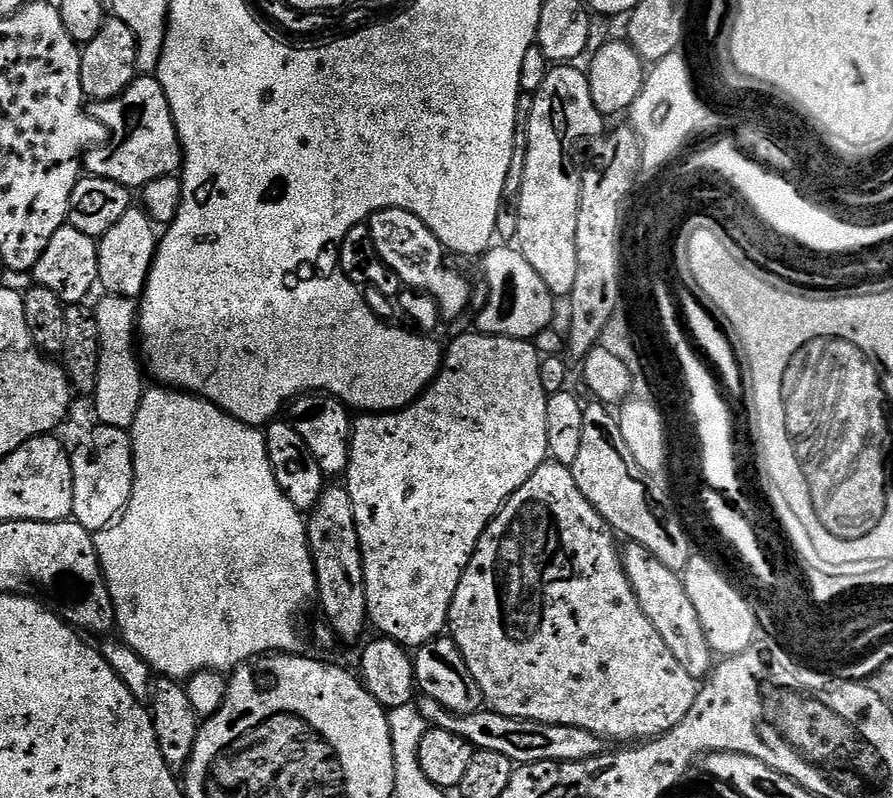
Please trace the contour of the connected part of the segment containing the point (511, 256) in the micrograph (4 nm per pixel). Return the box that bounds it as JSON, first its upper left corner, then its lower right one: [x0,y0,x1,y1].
[478,247,557,341]

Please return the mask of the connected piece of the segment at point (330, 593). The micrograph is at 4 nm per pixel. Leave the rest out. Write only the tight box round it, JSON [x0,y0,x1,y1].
[307,487,368,642]

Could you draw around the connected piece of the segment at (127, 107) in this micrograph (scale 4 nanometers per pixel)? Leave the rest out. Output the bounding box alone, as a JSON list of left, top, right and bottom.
[82,74,182,190]

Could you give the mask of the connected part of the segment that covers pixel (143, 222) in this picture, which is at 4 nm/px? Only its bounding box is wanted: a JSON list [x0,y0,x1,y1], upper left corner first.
[98,206,158,300]

